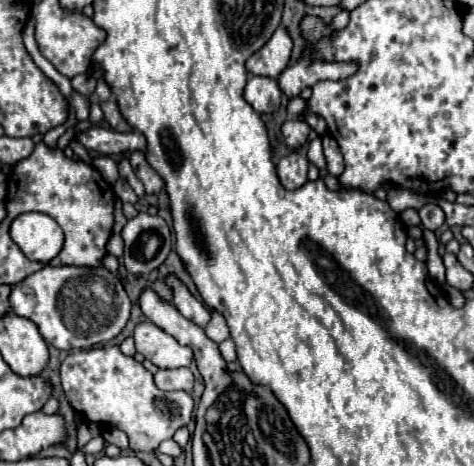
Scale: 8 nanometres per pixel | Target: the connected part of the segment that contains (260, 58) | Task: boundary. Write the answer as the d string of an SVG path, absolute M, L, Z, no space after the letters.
M279 25L271 35L271 39L247 59L247 69L253 75L279 77L289 63L291 49L293 49L293 41L289 37L289 31L285 25Z

